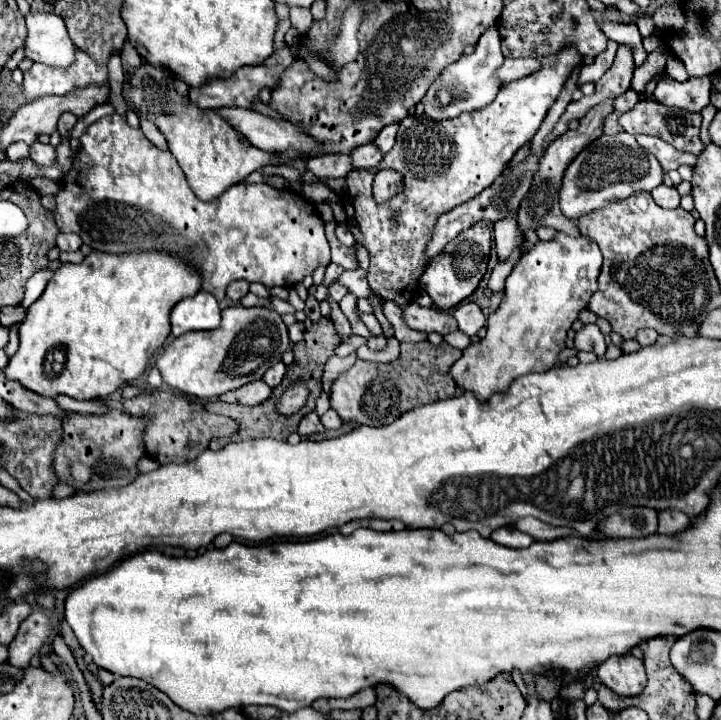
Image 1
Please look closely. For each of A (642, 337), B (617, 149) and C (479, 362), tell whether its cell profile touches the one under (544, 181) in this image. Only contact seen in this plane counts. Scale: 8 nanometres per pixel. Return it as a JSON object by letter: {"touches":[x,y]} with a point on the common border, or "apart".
{"A":"apart","B":{"touches":[562,179]},"C":{"touches":[568,233]}}

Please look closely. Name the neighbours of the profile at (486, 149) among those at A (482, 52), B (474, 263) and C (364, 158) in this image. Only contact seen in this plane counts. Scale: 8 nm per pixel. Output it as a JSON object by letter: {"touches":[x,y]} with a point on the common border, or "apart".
{"A":{"touches":[464,111]},"B":{"touches":[420,276]},"C":{"touches":[364,168]}}

